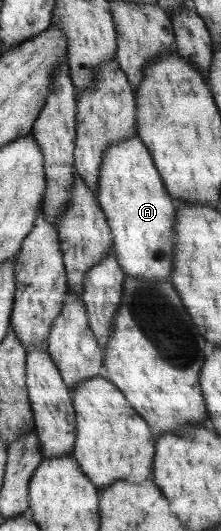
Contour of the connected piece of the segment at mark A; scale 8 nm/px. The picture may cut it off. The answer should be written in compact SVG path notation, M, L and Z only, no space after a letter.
M127 137L103 151L96 199L111 231L111 249L124 275L146 281L167 280L173 272L175 204L138 137Z

